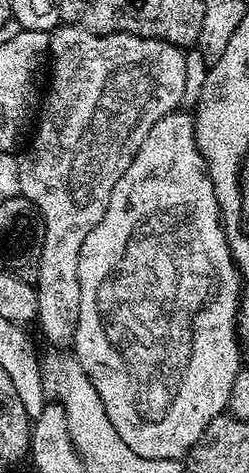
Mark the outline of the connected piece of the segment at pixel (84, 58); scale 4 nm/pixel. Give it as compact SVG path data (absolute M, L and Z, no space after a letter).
M76 26L58 27L49 37L49 50L51 68L53 64L49 93L44 93L33 141L31 136L17 173L20 195L41 211L45 224L43 258L35 285L37 320L53 343L50 345L69 346L79 322L79 250L83 250L83 238L99 226L115 182L123 178L123 170L139 154L151 126L169 112L178 111L187 62L185 52L171 42L126 32L101 36Z

